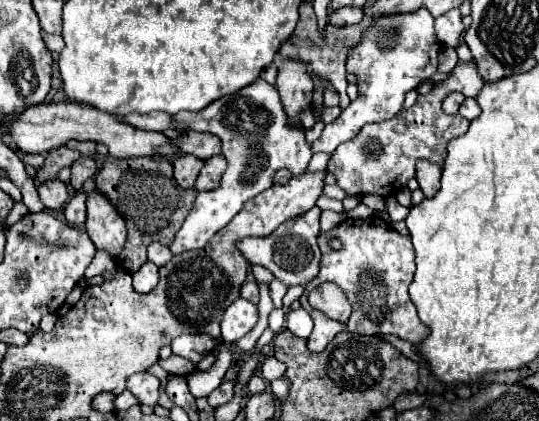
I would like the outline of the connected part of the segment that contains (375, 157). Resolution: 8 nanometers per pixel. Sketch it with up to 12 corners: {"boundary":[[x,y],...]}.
{"boundary":[[475,63],[419,95],[413,107],[367,123],[327,171],[347,195],[389,197],[415,161],[443,163],[469,121],[441,109],[473,95]]}

